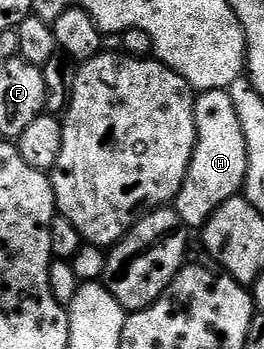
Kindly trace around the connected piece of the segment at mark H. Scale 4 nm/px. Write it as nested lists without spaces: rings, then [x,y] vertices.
[[[206,89],[196,97],[196,146],[194,155],[190,159],[190,167],[186,171],[186,179],[178,191],[174,202],[176,214],[189,230],[203,230],[205,223],[226,203],[237,196],[244,188],[246,171],[248,170],[248,152],[246,139],[242,131],[242,123],[238,123],[238,111],[234,111],[234,99],[231,92],[226,89]]]

